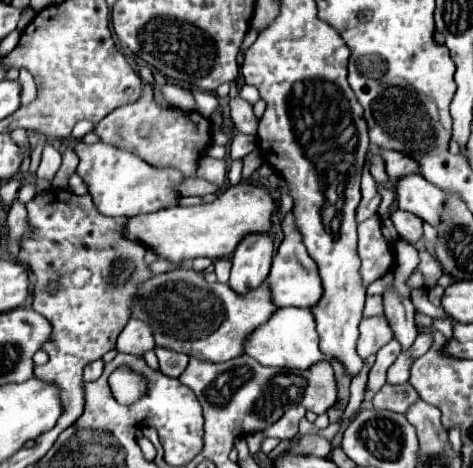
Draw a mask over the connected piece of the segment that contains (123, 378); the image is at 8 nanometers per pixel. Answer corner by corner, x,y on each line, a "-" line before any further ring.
120,366
110,374
110,388
120,404
134,404
146,392
146,378
128,366

